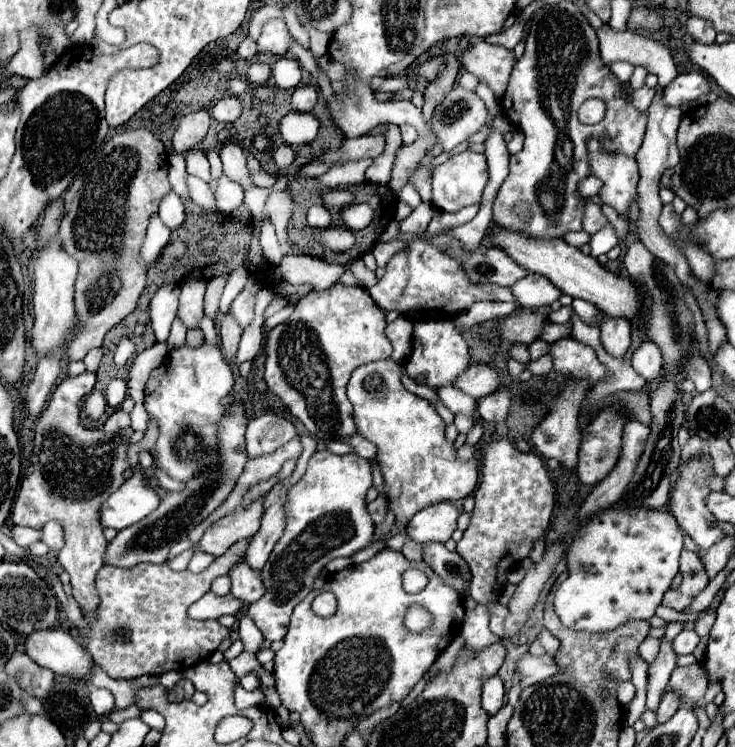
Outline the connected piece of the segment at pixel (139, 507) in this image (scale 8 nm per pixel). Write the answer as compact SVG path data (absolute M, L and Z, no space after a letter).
M133 466L133 476L105 500L105 506L101 508L101 524L123 530L149 516L159 502L161 496L145 484L141 468Z

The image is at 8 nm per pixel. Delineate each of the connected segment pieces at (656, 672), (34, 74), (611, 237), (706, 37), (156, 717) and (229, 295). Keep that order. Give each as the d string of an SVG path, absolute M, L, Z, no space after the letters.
M663 636L657 660L649 666L649 684L647 684L647 708L649 710L657 710L663 688L665 688L671 672L677 666L675 660L677 660L677 654L673 650L673 644Z
M23 30L19 54L3 68L5 76L19 74L25 78L39 78L43 74L43 54L37 44L39 30Z
M607 224L605 228L601 228L597 234L591 236L589 242L591 246L591 256L597 258L601 254L607 254L611 248L615 248L619 242L617 234L615 234L615 228L611 224Z
M691 16L687 20L687 32L689 32L689 36L693 40L701 40L705 44L713 44L715 42L715 36L717 36L713 24L709 20L697 18L697 16Z
M145 710L145 712L141 712L141 716L139 716L147 726L151 726L153 730L163 730L163 726L165 726L165 720L161 718L161 714L157 714L155 710Z
M239 266L239 268L229 276L229 282L227 282L225 292L223 292L223 296L221 296L221 304L219 304L219 312L221 312L221 314L225 314L225 312L229 310L231 302L235 300L235 296L243 290L245 282L247 282L247 268Z

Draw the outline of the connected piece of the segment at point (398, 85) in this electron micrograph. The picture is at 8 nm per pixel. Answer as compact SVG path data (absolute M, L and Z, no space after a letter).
M393 76L393 78L373 78L369 86L373 92L403 92L405 88L411 88L411 82L405 76Z

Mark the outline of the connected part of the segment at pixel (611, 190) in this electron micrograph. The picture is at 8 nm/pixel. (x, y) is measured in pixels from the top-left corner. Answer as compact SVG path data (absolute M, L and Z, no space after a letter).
M591 138L587 142L587 152L591 174L603 182L599 190L601 200L615 208L619 216L627 216L631 204L637 200L639 172L635 158L605 150L597 138Z

